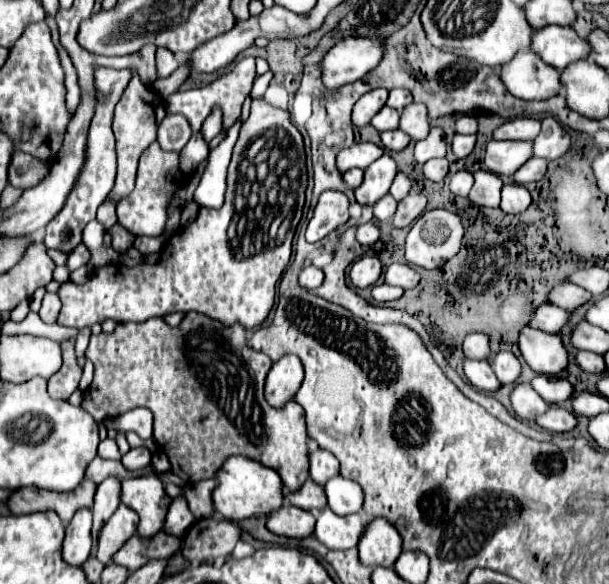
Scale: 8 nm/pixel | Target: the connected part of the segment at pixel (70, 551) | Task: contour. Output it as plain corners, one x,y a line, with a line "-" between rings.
79,509
65,529
63,559
73,567
83,565
91,555
91,545
93,545
91,517
93,517
91,509

